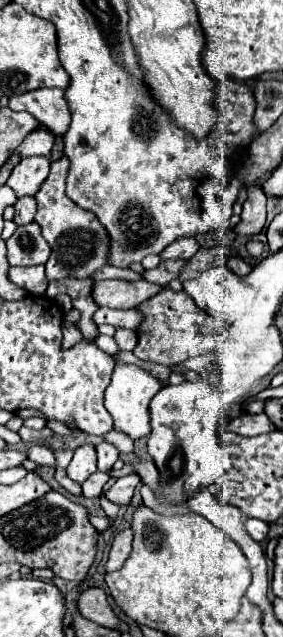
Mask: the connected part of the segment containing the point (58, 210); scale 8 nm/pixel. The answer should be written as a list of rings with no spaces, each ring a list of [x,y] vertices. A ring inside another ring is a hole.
[[[63,153],[61,159],[51,161],[51,171],[45,183],[41,185],[37,199],[37,213],[35,221],[43,229],[45,241],[51,245],[51,257],[45,263],[47,267],[47,281],[59,279],[89,279],[95,271],[107,267],[107,255],[111,255],[111,239],[107,239],[107,229],[91,215],[91,211],[81,209],[65,195],[65,179],[67,179],[69,159]]]

